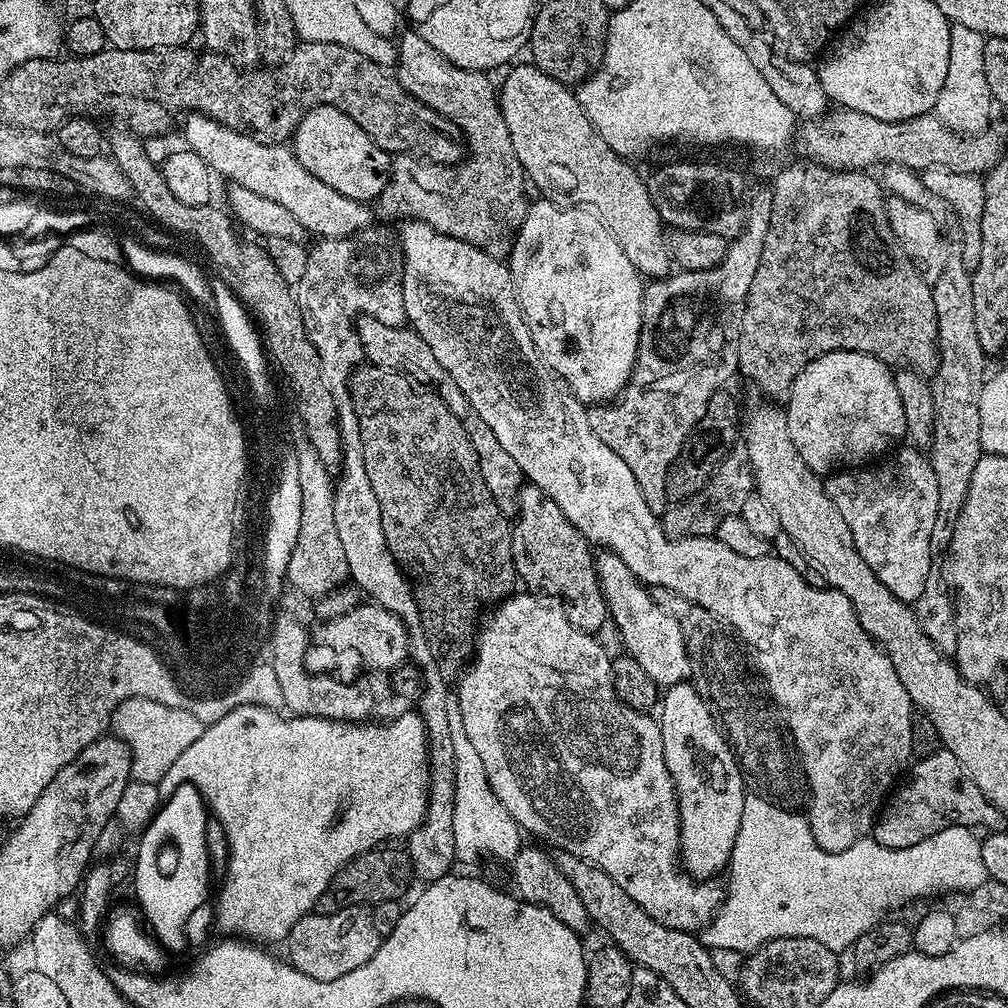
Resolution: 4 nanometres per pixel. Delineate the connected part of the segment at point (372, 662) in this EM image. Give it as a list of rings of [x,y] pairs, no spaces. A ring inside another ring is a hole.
[[[361,602],[346,614],[325,619],[311,633],[313,645],[324,646],[336,652],[352,652],[360,656],[370,668],[377,668],[384,674],[405,663],[409,659],[408,631],[403,622],[394,614],[390,614],[382,606],[371,602]]]

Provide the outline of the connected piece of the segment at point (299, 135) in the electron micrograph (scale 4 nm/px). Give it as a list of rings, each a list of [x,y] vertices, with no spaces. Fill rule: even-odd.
[[[319,104],[305,114],[292,135],[290,147],[298,162],[302,162],[302,166],[306,166],[314,178],[326,182],[326,186],[338,190],[338,194],[346,194],[346,198],[361,202],[379,198],[388,184],[388,175],[392,173],[389,153],[383,152],[372,141],[370,134],[366,134],[366,130],[362,130],[362,126],[350,118],[350,114],[332,104]]]

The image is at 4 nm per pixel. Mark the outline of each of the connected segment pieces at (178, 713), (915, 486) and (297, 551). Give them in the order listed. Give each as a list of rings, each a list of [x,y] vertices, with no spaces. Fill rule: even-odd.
[[[131,696],[117,706],[112,715],[111,731],[130,750],[132,779],[157,785],[160,779],[174,766],[175,760],[198,738],[202,738],[205,723],[190,710],[166,706],[150,698]]]
[[[911,451],[897,454],[896,468],[892,464],[877,463],[875,466],[837,471],[824,480],[824,489],[830,502],[838,506],[838,514],[846,518],[850,534],[854,534],[854,546],[858,546],[858,554],[866,558],[866,566],[878,574],[878,582],[882,582],[882,586],[904,604],[915,605],[916,600],[922,598],[922,590],[926,590],[926,578],[934,571],[930,533],[934,531],[934,518],[938,518],[938,482],[931,463],[925,457],[923,460],[919,451]]]
[[[301,442],[295,448],[302,481],[302,524],[293,554],[290,555],[287,583],[308,596],[319,598],[335,592],[349,579],[346,553],[343,552],[342,542],[338,538],[338,526],[334,524],[334,476],[318,458],[311,444]]]

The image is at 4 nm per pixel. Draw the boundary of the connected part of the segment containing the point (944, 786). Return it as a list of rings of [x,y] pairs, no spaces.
[[[937,750],[918,760],[907,773],[908,781],[906,776],[899,785],[900,792],[899,788],[893,791],[886,807],[879,813],[872,826],[871,839],[887,848],[905,848],[914,846],[930,838],[930,834],[938,834],[938,830],[946,830],[950,826],[973,830],[1000,830],[1005,827],[1006,817],[987,800],[982,790],[978,790],[978,786],[974,786],[962,762],[958,762],[954,754]]]

